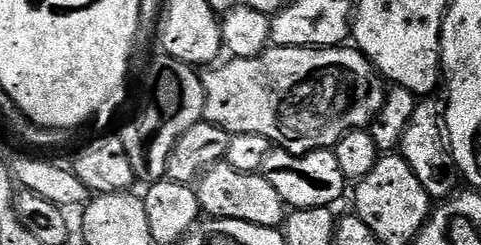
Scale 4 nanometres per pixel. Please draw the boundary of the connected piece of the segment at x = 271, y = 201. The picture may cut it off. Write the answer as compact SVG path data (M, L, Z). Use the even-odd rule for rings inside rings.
M219 163L202 174L196 185L198 208L207 218L240 219L244 223L256 223L260 227L278 229L286 219L286 200L268 183L261 172L245 173L236 167Z

